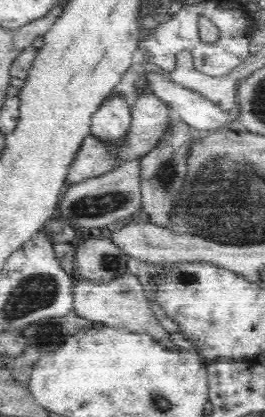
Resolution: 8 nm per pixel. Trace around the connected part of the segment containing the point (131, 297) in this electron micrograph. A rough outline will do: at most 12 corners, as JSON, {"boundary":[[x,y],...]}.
{"boundary":[[130,273],[76,278],[73,310],[97,326],[125,327],[181,351]]}

